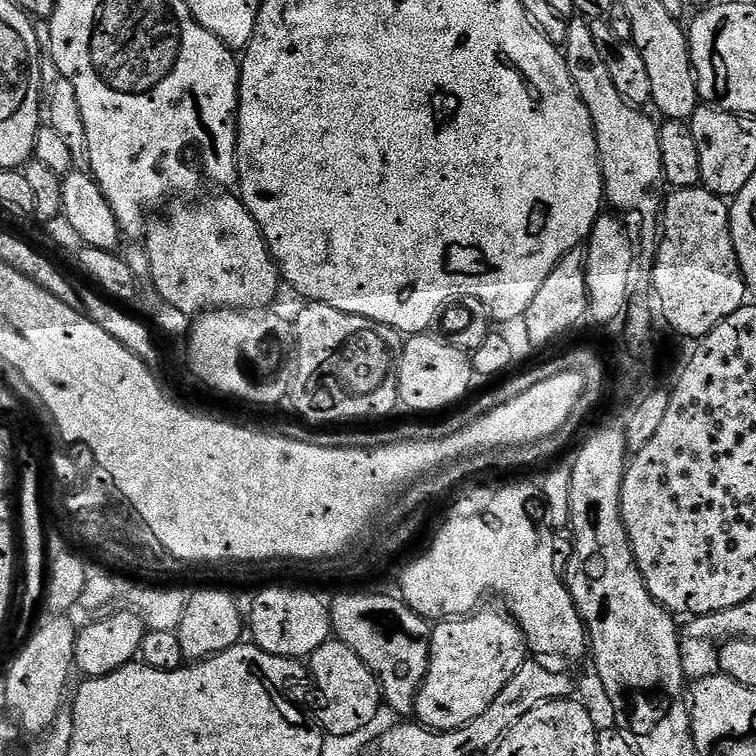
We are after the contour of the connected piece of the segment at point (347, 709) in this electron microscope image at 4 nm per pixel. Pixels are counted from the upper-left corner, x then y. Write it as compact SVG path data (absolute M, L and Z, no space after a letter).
M335 638L328 639L318 650L314 650L310 657L310 676L316 679L316 688L320 691L320 720L318 724L327 735L354 734L354 730L362 730L374 714L382 706L382 697L380 695L380 683L376 676L340 640Z

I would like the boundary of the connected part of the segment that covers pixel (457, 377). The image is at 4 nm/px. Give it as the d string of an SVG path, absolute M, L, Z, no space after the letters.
M432 335L407 337L400 350L400 362L396 365L399 403L403 407L405 404L412 412L443 413L465 399L463 396L467 394L472 380L474 381L469 353L456 348L439 335L436 335L437 337Z

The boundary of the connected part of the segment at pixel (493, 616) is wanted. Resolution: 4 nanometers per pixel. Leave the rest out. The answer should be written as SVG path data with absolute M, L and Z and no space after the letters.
M480 611L463 618L445 619L431 629L428 672L420 684L414 709L415 719L425 728L449 732L478 718L478 714L502 694L502 686L524 665L526 641L516 621L503 611Z

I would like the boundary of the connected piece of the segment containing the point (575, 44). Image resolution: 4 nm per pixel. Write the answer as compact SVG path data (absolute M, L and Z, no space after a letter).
M587 19L568 20L568 33L562 51L566 66L570 70L570 78L582 102L586 102L586 110L590 110L590 118L594 122L594 134L604 175L605 201L609 205L613 204L617 213L633 212L640 216L641 230L655 233L658 217L662 212L662 197L666 192L662 146L658 146L660 129L657 121L652 121L644 113L647 111L641 110L626 98L622 98L622 94L618 94L610 74L606 71L606 62L602 62L602 54L598 54L598 46L594 46L592 25Z

